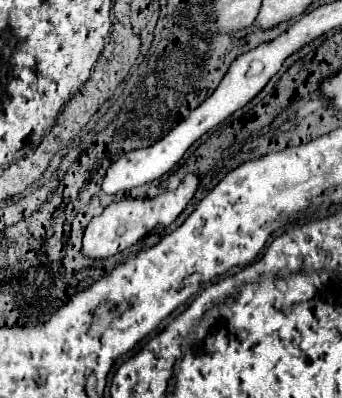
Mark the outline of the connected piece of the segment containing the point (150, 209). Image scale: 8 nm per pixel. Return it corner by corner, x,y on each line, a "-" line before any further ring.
188,174
176,190
166,190
154,198
130,198
130,200
120,200
120,202
106,206
104,212
100,216
92,218
90,224
86,226
84,248
82,248
84,256
110,258
110,256
122,252
124,248
136,244
138,240
142,240
156,224
160,224
162,228
168,228
192,200
192,196
198,188
198,182
200,182
200,178
196,174

